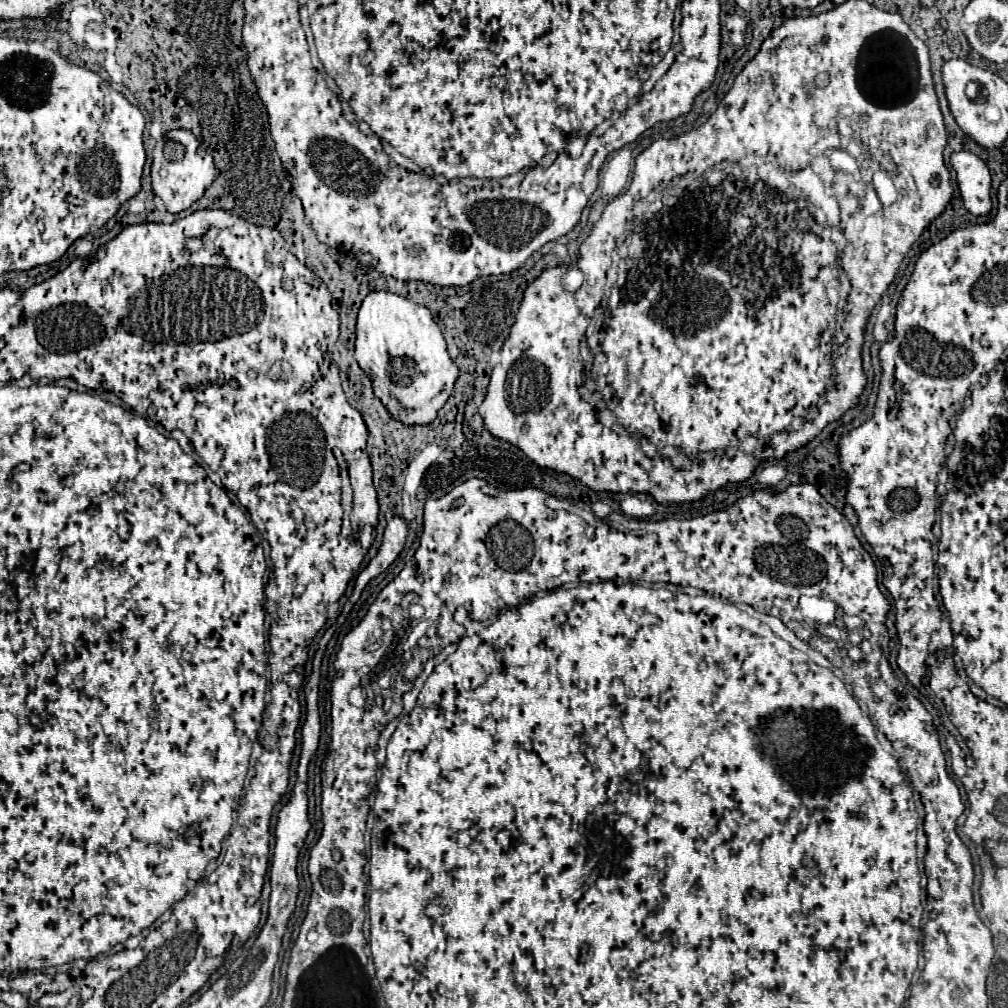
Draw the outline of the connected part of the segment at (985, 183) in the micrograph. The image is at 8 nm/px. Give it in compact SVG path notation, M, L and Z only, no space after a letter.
M968 150L954 152L950 164L956 170L956 182L966 210L974 216L988 214L992 208L988 166Z

